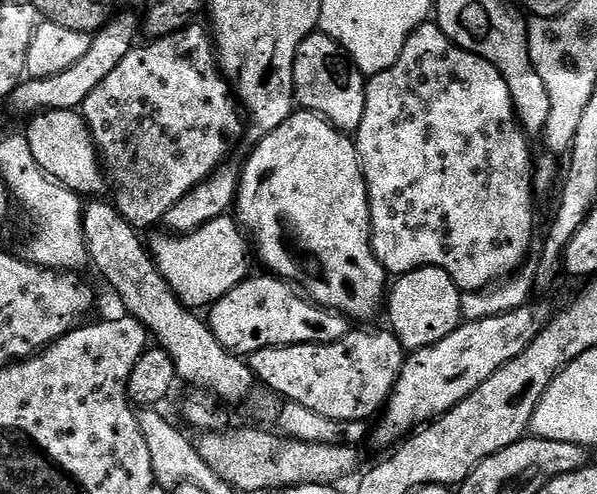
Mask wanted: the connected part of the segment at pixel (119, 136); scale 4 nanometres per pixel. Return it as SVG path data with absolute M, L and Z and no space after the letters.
M192 25L173 33L169 37L144 42L144 47L142 45L132 47L129 54L121 61L121 65L117 65L117 69L113 69L113 73L109 73L109 77L105 77L105 81L101 81L101 85L97 85L97 89L93 89L83 101L81 114L87 123L87 128L91 131L91 140L95 142L95 149L101 156L101 167L105 172L109 191L111 187L112 196L110 195L110 198L113 200L121 218L129 221L132 227L136 229L151 227L154 223L156 225L162 224L165 213L169 213L169 209L173 209L173 205L177 205L177 201L181 201L181 197L185 197L185 193L192 191L201 181L205 181L213 172L224 166L226 159L223 158L227 155L227 143L233 142L238 137L243 123L245 127L245 119L241 114L240 104L237 102L227 80L223 78L222 71L219 70L219 61L215 54L215 44L211 38L210 30L206 26L199 26Z

